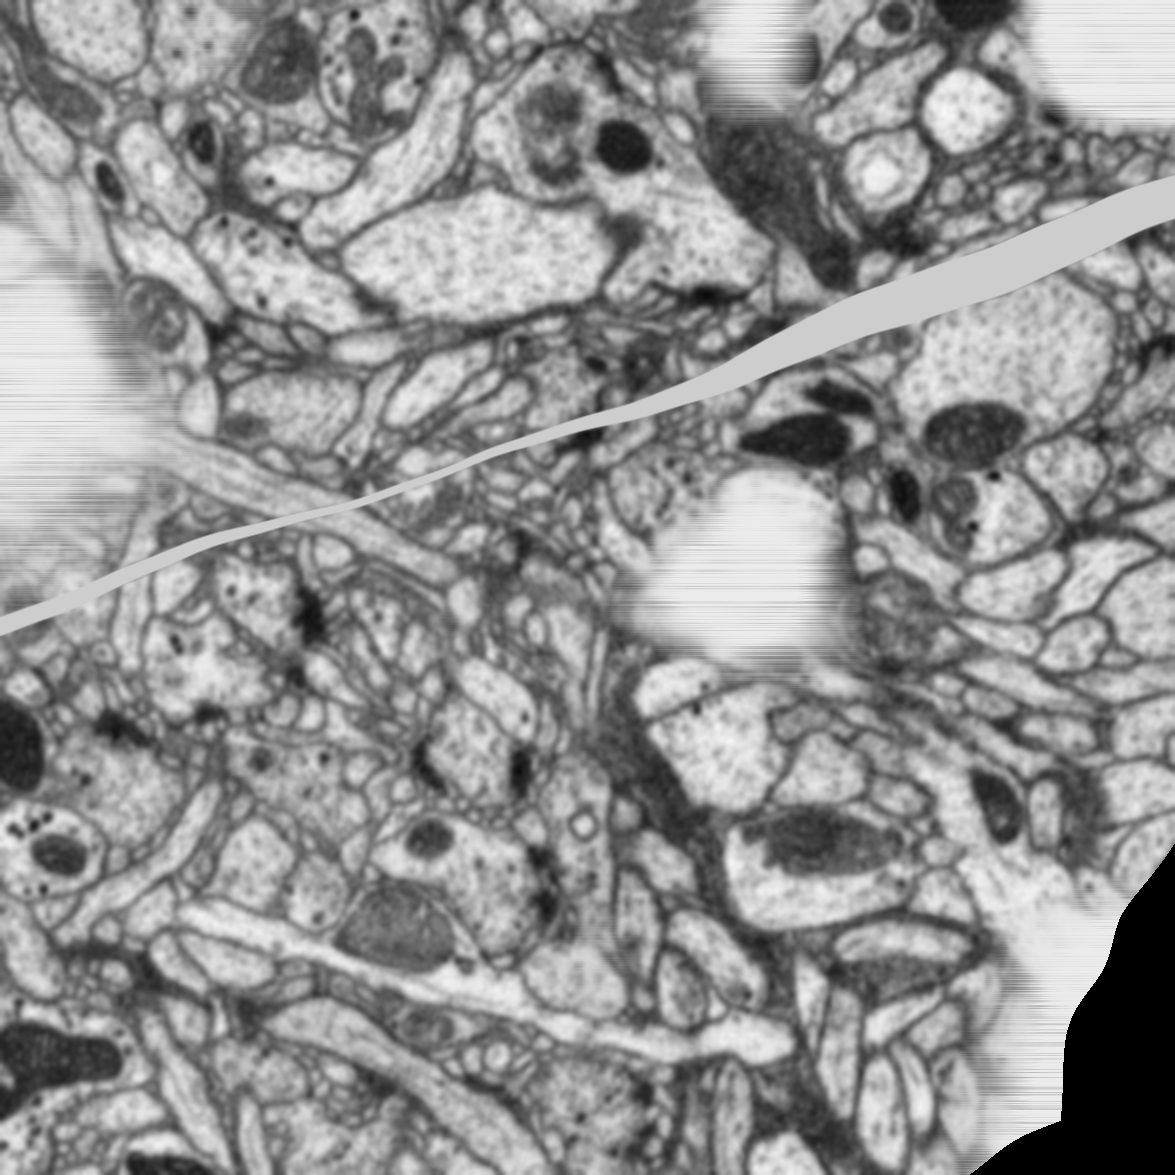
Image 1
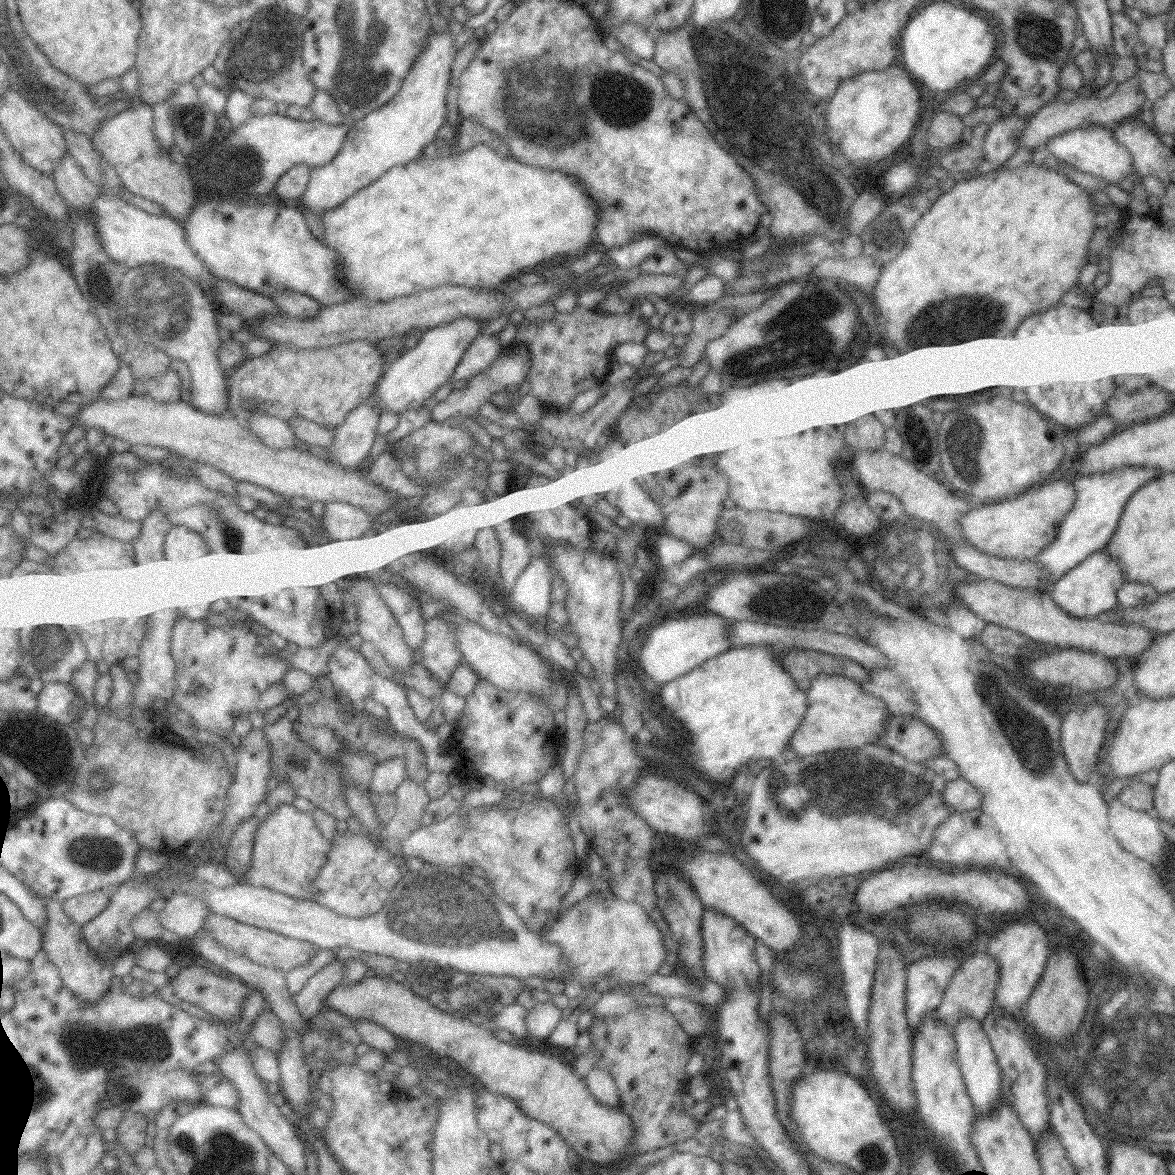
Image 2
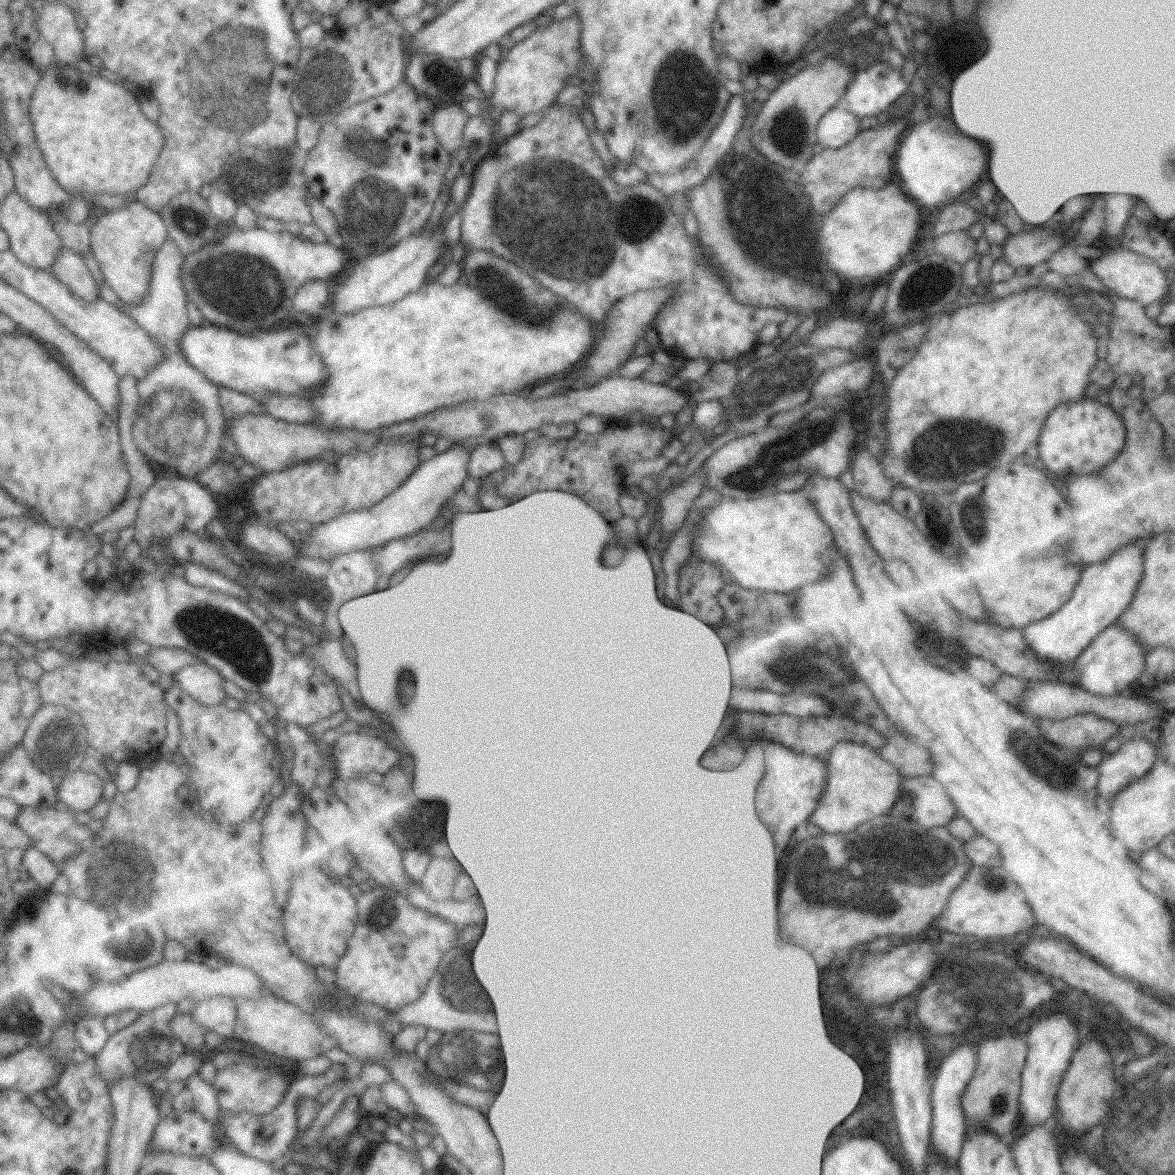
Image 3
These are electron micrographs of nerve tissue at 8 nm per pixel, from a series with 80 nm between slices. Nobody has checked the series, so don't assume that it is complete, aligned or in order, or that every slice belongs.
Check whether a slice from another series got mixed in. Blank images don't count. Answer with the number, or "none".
none

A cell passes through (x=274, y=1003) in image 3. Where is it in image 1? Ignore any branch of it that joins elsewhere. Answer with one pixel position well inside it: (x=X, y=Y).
(x=226, y=964)

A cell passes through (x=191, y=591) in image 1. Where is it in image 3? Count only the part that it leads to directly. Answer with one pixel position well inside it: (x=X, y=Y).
(x=201, y=682)

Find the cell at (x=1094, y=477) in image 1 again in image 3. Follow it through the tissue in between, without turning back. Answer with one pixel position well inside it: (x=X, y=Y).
(x=1080, y=439)

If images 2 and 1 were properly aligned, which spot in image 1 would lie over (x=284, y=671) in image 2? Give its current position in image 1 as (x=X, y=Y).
(x=253, y=668)

